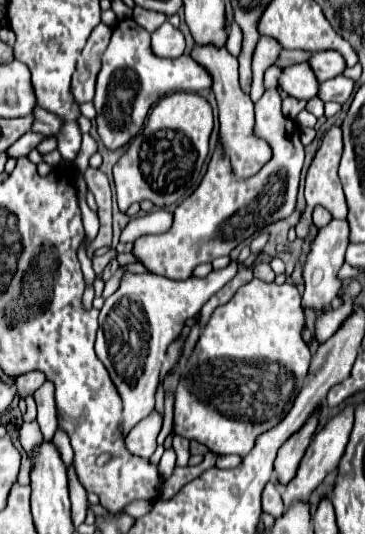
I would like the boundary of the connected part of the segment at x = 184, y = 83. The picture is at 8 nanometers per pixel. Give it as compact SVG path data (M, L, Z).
M123 19L113 29L111 43L103 53L103 67L97 75L95 99L97 133L107 149L127 145L145 125L149 109L167 93L173 91L201 91L211 87L209 73L197 65L189 55L177 59L157 57L151 49L151 33L133 19Z

